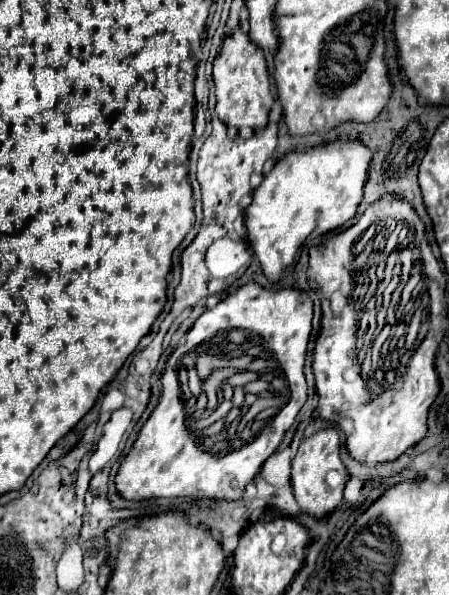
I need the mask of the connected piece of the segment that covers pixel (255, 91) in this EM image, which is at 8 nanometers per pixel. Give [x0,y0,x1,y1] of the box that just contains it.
[212,29,276,129]

